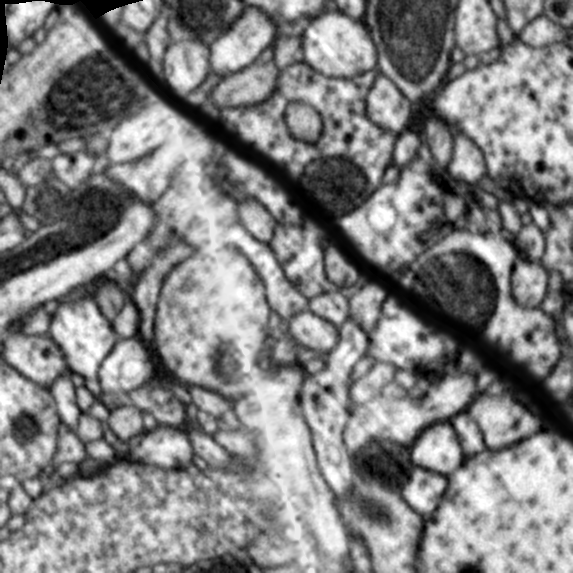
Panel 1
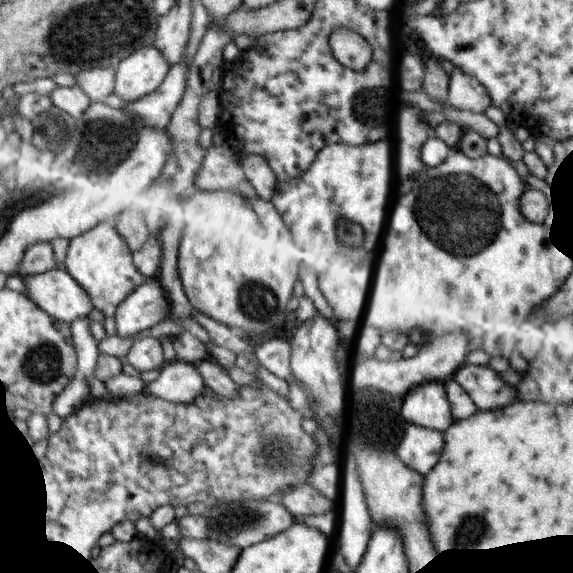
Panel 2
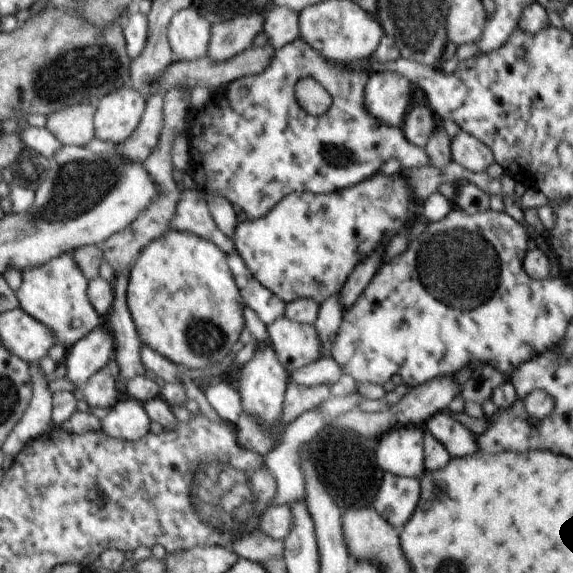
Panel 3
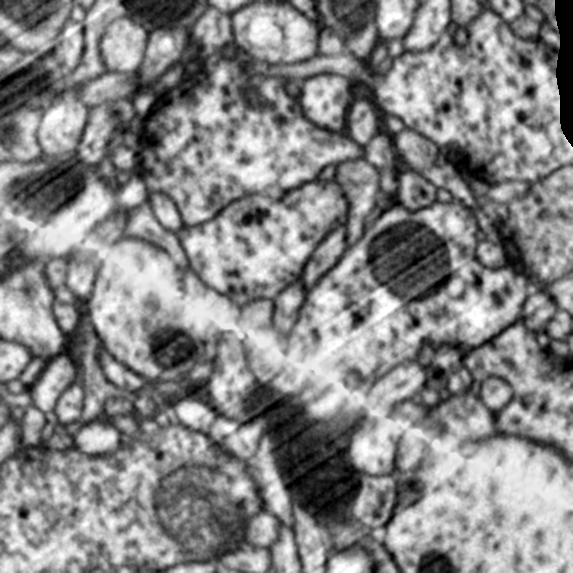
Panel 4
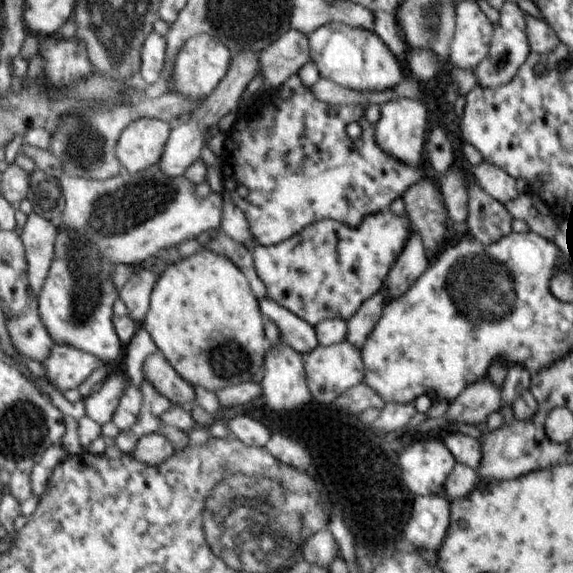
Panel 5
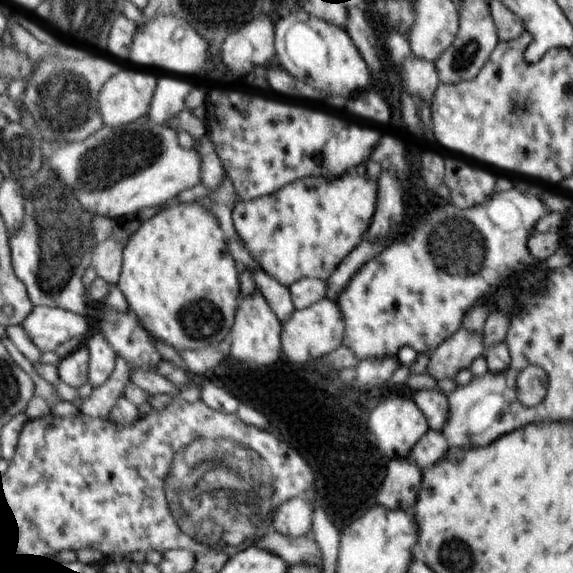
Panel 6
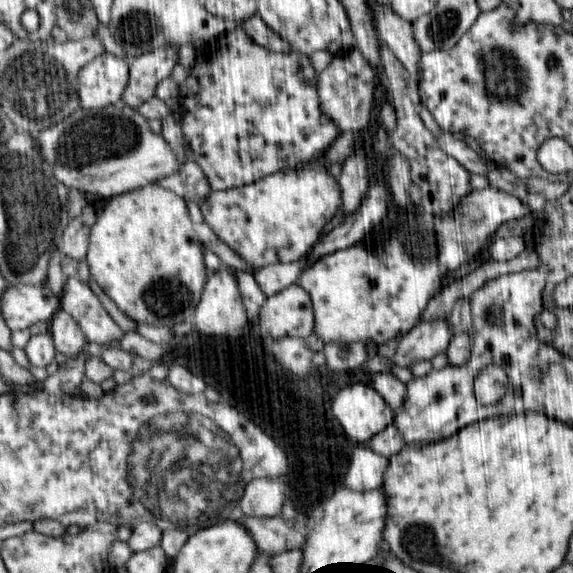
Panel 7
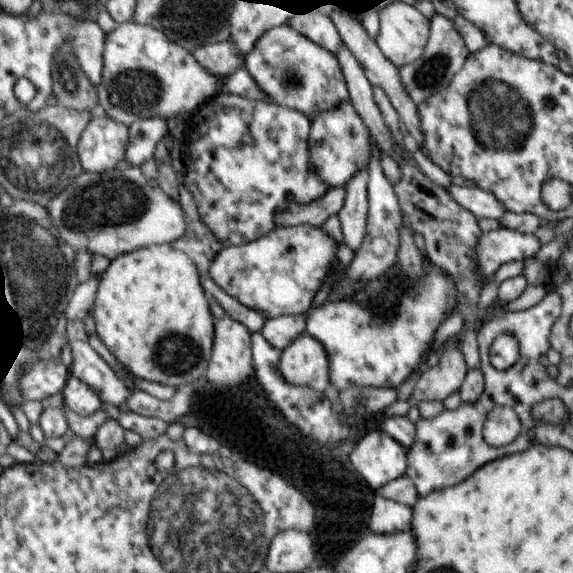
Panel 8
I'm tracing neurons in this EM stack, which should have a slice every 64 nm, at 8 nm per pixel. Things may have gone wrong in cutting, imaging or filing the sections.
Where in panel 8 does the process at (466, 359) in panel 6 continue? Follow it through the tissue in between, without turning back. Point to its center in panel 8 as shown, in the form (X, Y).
(435, 384)

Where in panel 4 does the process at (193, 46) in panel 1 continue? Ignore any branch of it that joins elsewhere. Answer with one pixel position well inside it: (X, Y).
(124, 43)

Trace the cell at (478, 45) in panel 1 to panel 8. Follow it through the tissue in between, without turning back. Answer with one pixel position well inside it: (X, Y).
(404, 33)

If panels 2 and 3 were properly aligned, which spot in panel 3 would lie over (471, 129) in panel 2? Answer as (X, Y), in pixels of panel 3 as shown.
(475, 185)

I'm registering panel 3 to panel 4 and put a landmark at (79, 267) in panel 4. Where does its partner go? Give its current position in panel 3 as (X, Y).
(114, 250)

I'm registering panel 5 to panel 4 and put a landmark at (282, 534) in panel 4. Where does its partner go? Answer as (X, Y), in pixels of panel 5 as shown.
(335, 553)

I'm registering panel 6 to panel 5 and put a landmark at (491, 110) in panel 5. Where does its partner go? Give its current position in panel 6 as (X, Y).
(461, 104)

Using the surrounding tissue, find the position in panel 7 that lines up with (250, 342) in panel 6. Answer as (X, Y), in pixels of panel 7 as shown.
(219, 325)

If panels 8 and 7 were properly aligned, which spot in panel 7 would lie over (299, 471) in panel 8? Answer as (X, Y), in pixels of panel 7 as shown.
(280, 417)

